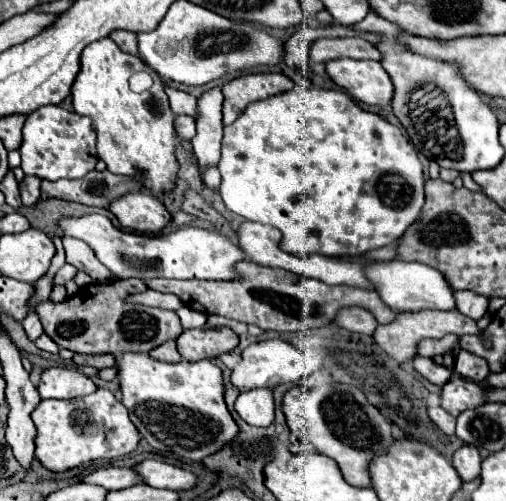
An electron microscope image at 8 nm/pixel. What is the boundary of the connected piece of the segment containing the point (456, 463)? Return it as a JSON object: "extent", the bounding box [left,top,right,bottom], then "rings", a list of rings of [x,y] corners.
{"extent":[453,444,481,482],"rings":[[[465,444],[453,454],[453,468],[461,476],[463,482],[471,482],[479,478],[481,474],[481,456],[477,452],[477,446]]]}

